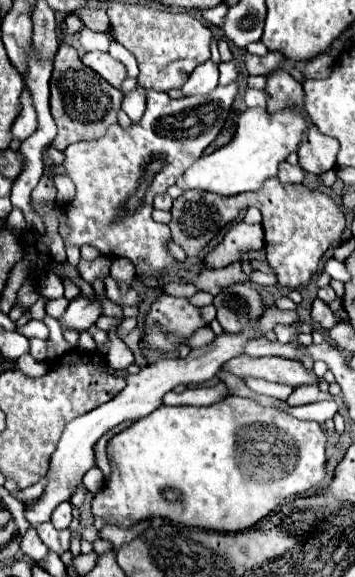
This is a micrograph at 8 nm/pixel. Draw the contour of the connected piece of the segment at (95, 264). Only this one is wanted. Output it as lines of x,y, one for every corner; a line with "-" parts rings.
99,257
95,261
81,261
79,263
79,275
93,285
95,279
105,279
109,275
109,265
111,265
111,259
109,257

